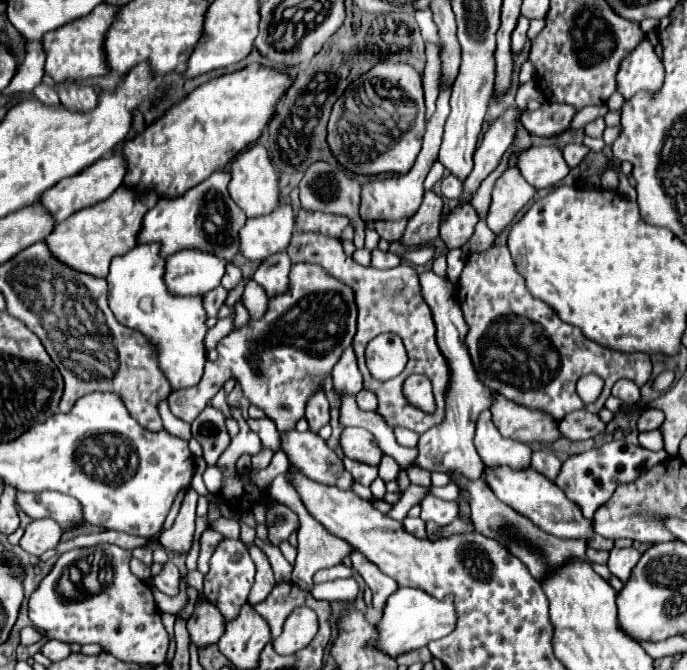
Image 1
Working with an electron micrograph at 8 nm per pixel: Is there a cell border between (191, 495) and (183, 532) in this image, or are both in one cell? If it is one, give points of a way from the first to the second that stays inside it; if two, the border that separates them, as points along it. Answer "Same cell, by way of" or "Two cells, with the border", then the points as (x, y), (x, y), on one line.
Same cell, by way of (187, 514)

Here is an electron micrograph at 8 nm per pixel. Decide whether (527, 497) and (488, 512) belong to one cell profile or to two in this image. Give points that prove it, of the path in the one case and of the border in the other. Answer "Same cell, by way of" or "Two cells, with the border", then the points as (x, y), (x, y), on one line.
Two cells, with the border (487, 484), (502, 503), (509, 505), (514, 511), (531, 519), (532, 523), (536, 524)

